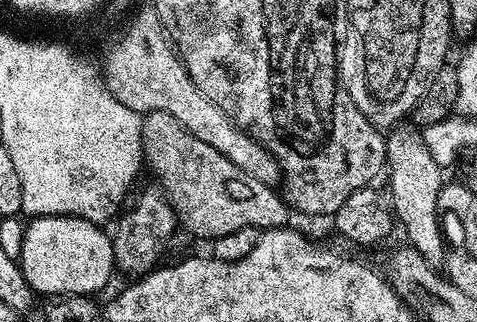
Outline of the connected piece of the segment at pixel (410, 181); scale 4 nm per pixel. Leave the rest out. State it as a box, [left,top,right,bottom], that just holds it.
[386,125,445,267]

